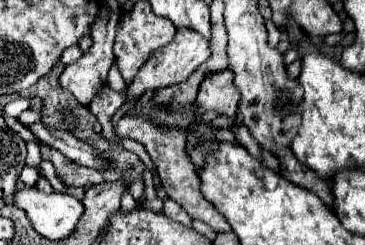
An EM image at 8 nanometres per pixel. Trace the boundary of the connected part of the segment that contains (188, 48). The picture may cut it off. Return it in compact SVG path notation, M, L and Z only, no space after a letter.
M177 29L177 35L171 41L171 45L157 49L155 55L151 55L149 61L143 65L143 69L137 73L135 81L127 87L127 101L141 97L145 91L157 91L187 81L189 75L207 59L209 59L209 41L203 41L199 33L189 33L189 29Z

